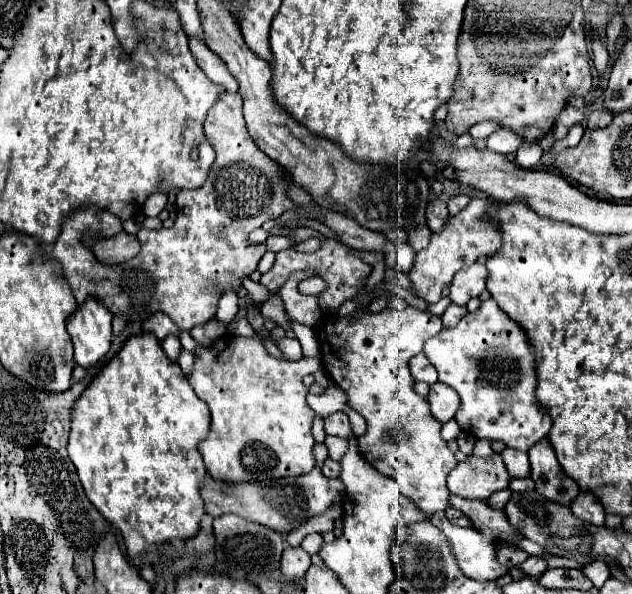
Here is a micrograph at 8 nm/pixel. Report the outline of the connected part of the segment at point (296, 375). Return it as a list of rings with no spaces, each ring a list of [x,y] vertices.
[[[220,337],[211,343],[211,345],[199,345],[195,349],[195,365],[191,369],[191,373],[187,375],[191,387],[195,389],[197,397],[201,401],[205,401],[211,409],[211,429],[209,429],[209,435],[199,443],[199,451],[201,451],[201,457],[205,461],[205,467],[211,475],[215,475],[215,479],[223,479],[227,483],[241,483],[241,481],[269,481],[269,479],[279,479],[279,477],[297,477],[297,475],[305,475],[307,471],[311,471],[315,467],[315,459],[313,459],[313,445],[315,445],[315,439],[313,439],[313,433],[311,433],[311,425],[313,425],[313,419],[315,419],[315,413],[313,409],[307,405],[307,387],[303,385],[303,377],[309,375],[309,373],[315,373],[323,369],[321,365],[321,359],[319,357],[305,357],[305,359],[299,359],[299,361],[281,361],[281,359],[275,359],[267,353],[265,345],[261,339],[257,337]]]

